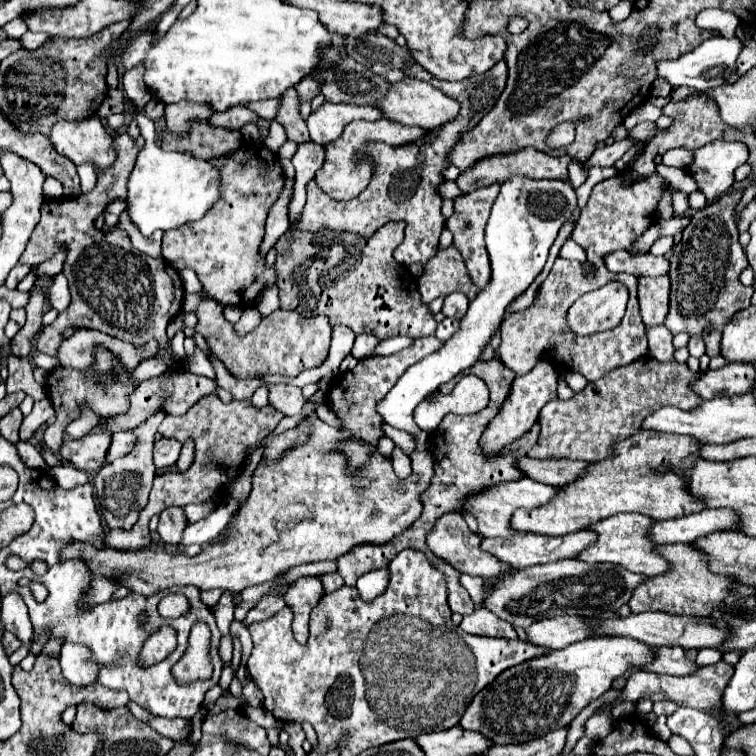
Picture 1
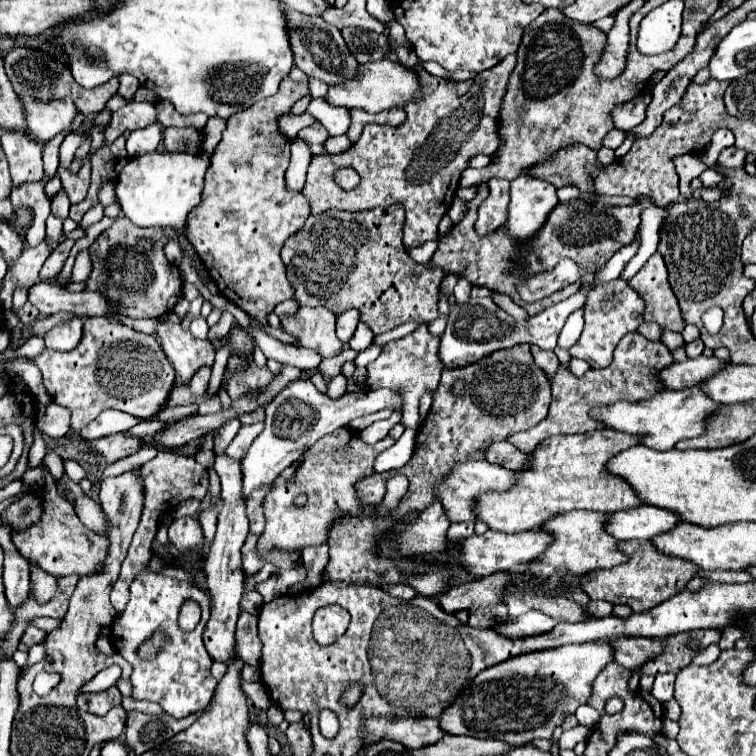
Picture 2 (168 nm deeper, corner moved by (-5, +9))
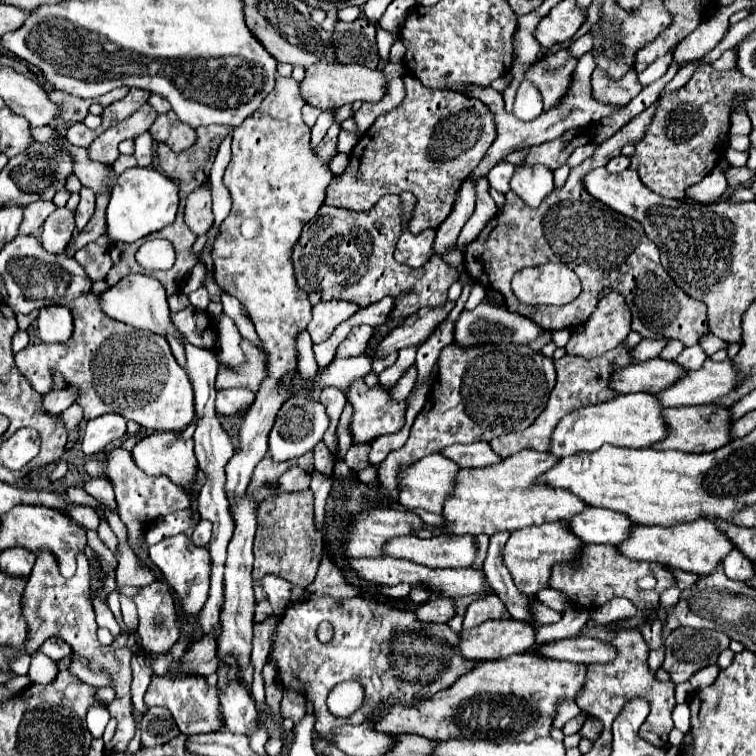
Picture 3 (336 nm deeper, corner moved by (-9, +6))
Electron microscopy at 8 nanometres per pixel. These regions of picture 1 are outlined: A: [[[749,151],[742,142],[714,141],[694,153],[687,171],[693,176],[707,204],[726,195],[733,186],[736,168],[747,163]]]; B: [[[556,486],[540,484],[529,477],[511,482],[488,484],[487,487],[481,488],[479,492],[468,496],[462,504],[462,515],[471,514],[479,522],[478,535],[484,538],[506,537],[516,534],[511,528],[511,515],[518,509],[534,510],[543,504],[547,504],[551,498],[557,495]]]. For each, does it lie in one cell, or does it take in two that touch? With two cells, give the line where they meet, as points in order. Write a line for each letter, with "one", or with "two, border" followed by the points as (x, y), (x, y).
A: one
B: one

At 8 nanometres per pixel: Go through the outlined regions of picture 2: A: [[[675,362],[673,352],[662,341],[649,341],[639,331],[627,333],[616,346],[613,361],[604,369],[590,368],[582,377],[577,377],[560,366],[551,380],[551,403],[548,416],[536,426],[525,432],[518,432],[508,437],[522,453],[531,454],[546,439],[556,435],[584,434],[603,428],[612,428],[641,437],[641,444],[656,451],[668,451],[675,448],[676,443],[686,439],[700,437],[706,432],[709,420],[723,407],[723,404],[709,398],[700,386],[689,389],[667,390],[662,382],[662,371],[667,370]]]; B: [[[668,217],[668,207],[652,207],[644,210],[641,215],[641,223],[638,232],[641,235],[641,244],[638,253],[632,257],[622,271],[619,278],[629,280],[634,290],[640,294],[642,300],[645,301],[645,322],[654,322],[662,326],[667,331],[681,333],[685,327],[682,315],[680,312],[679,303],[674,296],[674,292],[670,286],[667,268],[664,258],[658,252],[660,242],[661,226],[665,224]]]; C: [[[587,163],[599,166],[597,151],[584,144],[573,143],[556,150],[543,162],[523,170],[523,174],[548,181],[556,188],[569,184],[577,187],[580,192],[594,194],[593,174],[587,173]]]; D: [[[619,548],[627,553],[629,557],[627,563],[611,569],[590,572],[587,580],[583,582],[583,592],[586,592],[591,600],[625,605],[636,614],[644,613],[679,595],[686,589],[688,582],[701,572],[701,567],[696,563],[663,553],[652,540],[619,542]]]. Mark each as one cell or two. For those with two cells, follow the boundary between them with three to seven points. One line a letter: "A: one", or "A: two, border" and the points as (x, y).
A: two, border (666, 390), (637, 402), (619, 400), (596, 406), (590, 413), (605, 427)
B: two, border (657, 252), (643, 265), (628, 279)
C: one
D: one

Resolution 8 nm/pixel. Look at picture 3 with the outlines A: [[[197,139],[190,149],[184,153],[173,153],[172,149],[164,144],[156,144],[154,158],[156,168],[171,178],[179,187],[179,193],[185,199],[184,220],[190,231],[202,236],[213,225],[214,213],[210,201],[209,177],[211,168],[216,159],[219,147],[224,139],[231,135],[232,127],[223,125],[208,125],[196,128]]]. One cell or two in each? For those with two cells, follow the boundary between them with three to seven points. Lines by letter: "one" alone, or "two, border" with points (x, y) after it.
A: two, border (208, 183), (199, 185), (184, 198)

